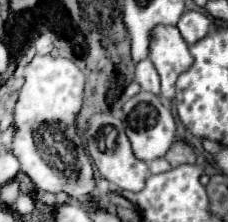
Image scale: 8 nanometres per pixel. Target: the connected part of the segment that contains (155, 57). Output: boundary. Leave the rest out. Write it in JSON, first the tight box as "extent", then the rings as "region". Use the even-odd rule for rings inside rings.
{"extent":[149,25,191,99],"region":[[[159,25],[153,29],[153,43],[151,43],[151,53],[149,59],[159,71],[161,77],[161,95],[167,99],[175,97],[175,83],[177,77],[191,67],[191,57],[189,45],[183,41],[181,33],[177,27],[165,27]]]}

